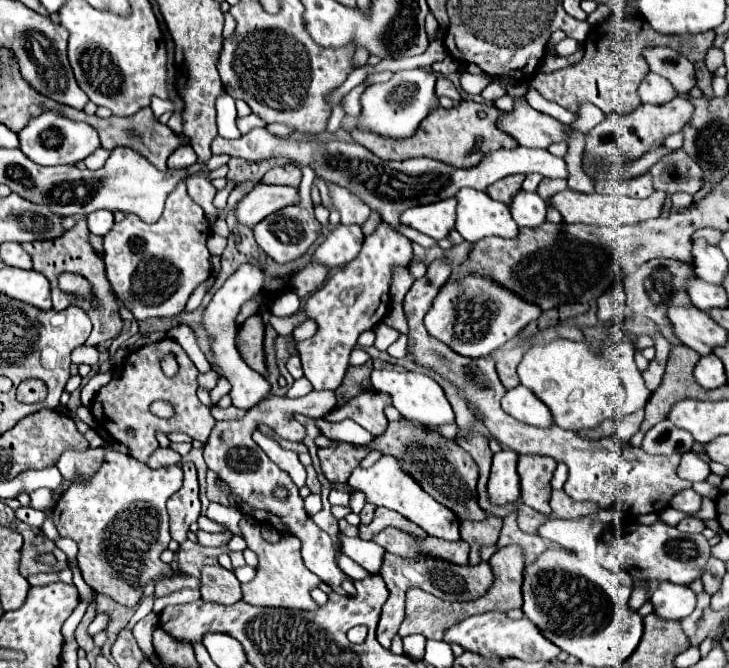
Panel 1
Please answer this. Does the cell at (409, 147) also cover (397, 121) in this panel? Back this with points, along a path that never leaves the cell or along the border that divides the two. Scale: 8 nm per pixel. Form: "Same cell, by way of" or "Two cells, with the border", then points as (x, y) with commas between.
Two cells, with the border (353, 125), (367, 130), (369, 133), (379, 134), (381, 137), (393, 139), (409, 138), (416, 133), (418, 126), (428, 117), (428, 114), (439, 105)

